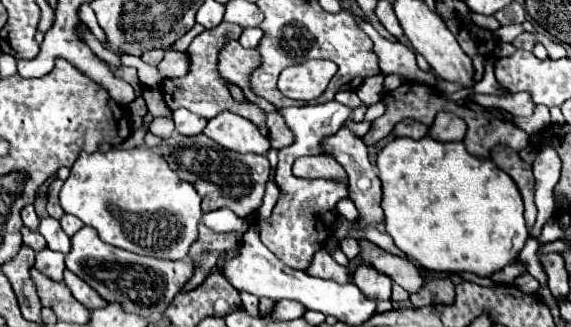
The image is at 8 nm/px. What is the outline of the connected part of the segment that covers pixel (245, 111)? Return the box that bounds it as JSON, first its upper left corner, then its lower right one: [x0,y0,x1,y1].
[162,23,268,135]

